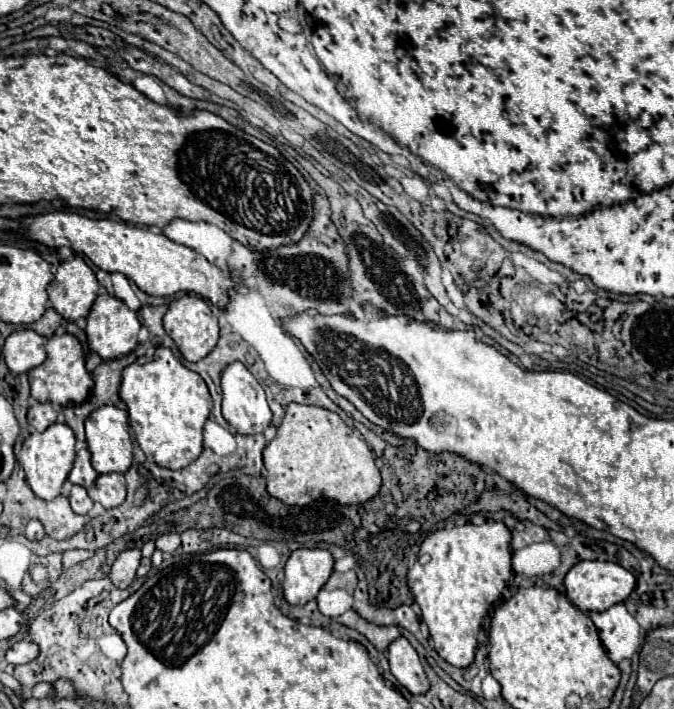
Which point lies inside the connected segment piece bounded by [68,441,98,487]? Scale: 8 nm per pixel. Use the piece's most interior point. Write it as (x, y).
(83, 473)

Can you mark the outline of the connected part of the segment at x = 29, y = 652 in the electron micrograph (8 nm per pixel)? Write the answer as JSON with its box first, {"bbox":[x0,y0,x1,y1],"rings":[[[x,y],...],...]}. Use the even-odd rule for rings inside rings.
{"bbox":[6,639,38,665],"rings":[[[24,639],[24,641],[18,641],[14,643],[8,651],[6,651],[6,661],[12,663],[12,665],[22,665],[22,663],[30,663],[32,659],[36,659],[38,655],[38,645]]]}

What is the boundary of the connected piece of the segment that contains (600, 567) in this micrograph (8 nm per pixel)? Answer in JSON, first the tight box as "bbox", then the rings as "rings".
{"bbox":[564,561,636,613],"rings":[[[580,561],[568,571],[564,585],[566,585],[568,599],[580,611],[600,613],[600,611],[610,609],[616,603],[622,603],[636,587],[636,577],[628,569],[624,569],[622,565],[612,563],[612,561]]]}

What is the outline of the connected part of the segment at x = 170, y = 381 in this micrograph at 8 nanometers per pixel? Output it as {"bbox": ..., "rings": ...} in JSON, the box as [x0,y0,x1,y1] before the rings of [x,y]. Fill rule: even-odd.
{"bbox":[120,347,212,469],"rings":[[[166,347],[158,349],[154,355],[154,361],[150,361],[150,363],[136,361],[130,367],[126,367],[122,373],[120,397],[128,405],[130,427],[134,431],[134,437],[136,437],[140,449],[146,455],[150,455],[156,461],[156,465],[166,467],[166,469],[184,469],[192,461],[198,459],[198,455],[202,453],[202,427],[210,415],[212,397],[210,397],[210,391],[208,391],[204,379],[198,373],[184,367],[182,361],[176,359],[176,355],[170,349],[166,349]]]}

